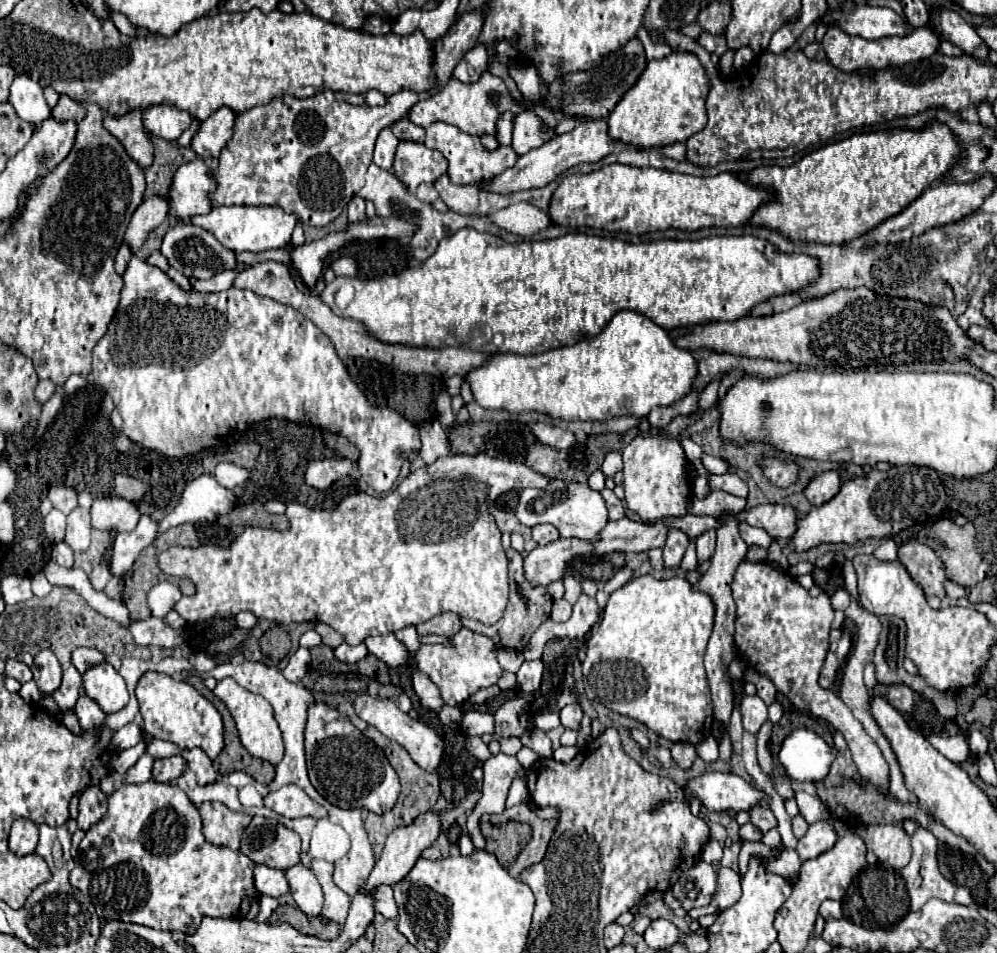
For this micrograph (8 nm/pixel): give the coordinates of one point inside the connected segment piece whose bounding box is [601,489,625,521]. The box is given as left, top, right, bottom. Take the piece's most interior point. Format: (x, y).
(616, 508)

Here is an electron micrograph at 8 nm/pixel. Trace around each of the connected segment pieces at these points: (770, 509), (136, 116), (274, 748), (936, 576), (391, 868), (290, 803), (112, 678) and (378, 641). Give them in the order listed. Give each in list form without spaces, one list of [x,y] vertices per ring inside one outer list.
[[[757,505],[751,509],[743,509],[735,515],[735,521],[749,523],[753,527],[765,529],[773,539],[791,539],[797,531],[797,509],[791,505]]]
[[[133,109],[127,117],[105,115],[103,125],[123,147],[127,147],[129,157],[141,169],[147,169],[153,163],[153,143],[143,125],[143,109]]]
[[[223,679],[217,683],[217,687],[213,689],[213,693],[227,705],[227,709],[231,711],[235,723],[237,723],[237,729],[239,729],[239,735],[241,735],[241,743],[243,747],[253,755],[253,757],[259,757],[263,761],[269,761],[271,765],[277,765],[281,759],[283,759],[283,753],[285,753],[285,747],[283,747],[283,739],[281,739],[281,729],[279,729],[279,723],[275,721],[273,717],[273,707],[271,703],[261,697],[261,695],[255,695],[247,689],[243,689],[241,685],[237,685],[233,679]]]
[[[909,541],[901,545],[899,561],[907,567],[909,575],[921,585],[925,595],[945,597],[943,583],[947,575],[939,557],[935,557],[935,551],[931,551],[927,545],[921,545],[919,541]]]
[[[423,813],[411,825],[395,829],[387,837],[387,843],[383,847],[383,853],[377,859],[377,863],[375,863],[369,879],[365,881],[365,885],[361,889],[373,893],[379,885],[395,885],[395,883],[399,883],[413,869],[413,865],[421,857],[421,853],[437,841],[437,837],[439,837],[439,821],[441,821],[441,815],[439,813]]]
[[[285,785],[277,791],[271,791],[265,797],[265,807],[273,809],[283,817],[307,817],[307,815],[315,819],[327,817],[327,811],[311,797],[307,797],[297,785]]]
[[[95,665],[83,673],[83,689],[103,713],[117,713],[129,703],[123,677],[109,665]]]
[[[393,633],[367,637],[365,645],[367,645],[369,653],[377,655],[389,667],[399,667],[405,663],[405,645],[401,641],[397,641],[397,637]]]

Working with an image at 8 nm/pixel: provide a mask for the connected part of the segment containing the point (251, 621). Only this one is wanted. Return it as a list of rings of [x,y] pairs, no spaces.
[[[241,611],[241,613],[235,615],[235,621],[237,621],[237,625],[239,625],[241,629],[253,629],[257,617],[255,617],[251,611]]]

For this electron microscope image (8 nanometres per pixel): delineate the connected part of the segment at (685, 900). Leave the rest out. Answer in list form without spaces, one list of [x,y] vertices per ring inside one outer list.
[[[699,861],[691,869],[683,871],[675,885],[671,887],[673,897],[681,903],[685,911],[693,907],[707,905],[717,891],[717,873],[715,865]]]

